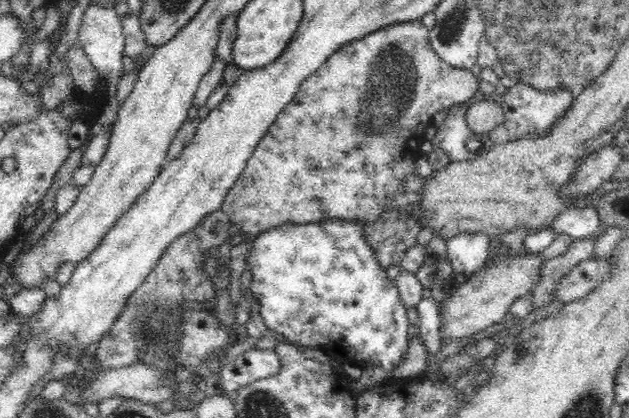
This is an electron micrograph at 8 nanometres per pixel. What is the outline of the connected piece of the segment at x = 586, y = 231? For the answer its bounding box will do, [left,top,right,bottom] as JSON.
[546,207,603,240]

